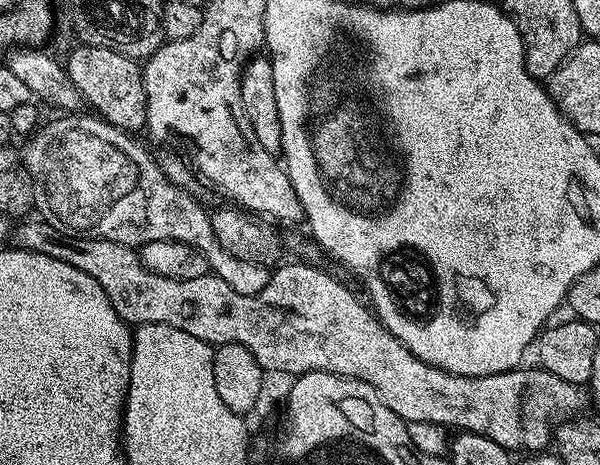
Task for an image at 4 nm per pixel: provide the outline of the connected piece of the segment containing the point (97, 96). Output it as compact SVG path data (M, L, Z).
M76 44L68 54L66 72L74 84L77 95L84 98L109 122L120 130L145 129L144 80L142 70L133 59L110 48Z

